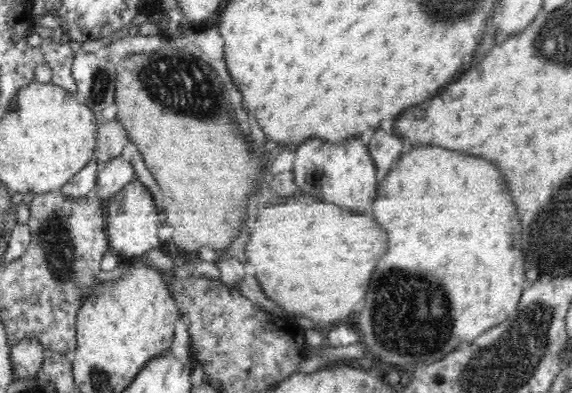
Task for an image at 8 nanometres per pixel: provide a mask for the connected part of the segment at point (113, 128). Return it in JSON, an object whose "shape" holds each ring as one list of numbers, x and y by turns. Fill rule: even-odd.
{"shape":[[118,118,101,119,95,157,101,166,122,155,122,151,129,143,126,127]]}

